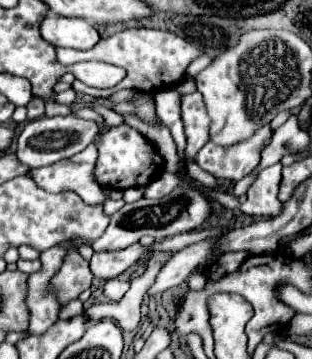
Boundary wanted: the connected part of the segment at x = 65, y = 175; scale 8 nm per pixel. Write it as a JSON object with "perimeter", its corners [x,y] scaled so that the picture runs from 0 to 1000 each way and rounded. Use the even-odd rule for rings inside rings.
{"perimeter":[[[292,398],[234,437],[183,448],[157,465],[106,471],[99,482],[112,510],[157,538],[240,532],[279,571],[330,571],[343,549],[330,543],[330,526],[292,499],[311,437],[308,404]]]}

